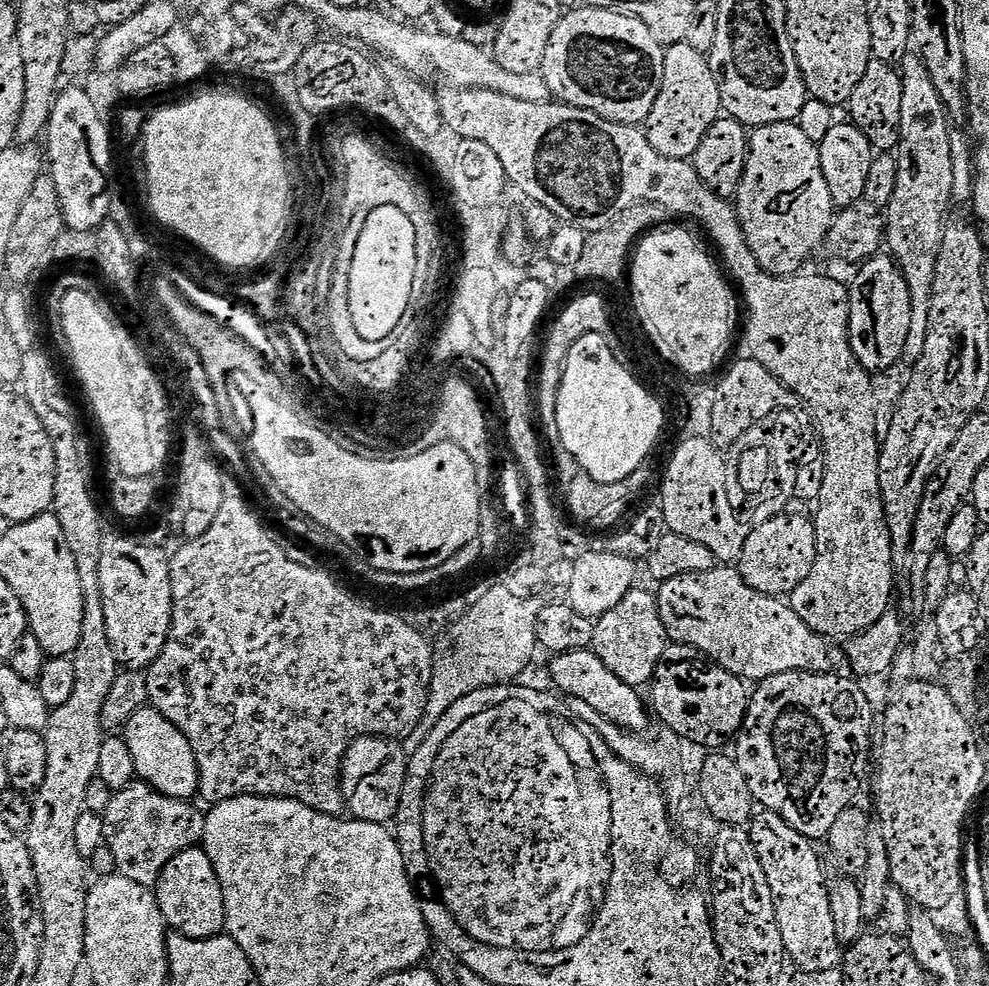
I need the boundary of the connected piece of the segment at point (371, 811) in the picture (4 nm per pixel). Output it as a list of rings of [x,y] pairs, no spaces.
[[[376,738],[368,743],[352,745],[350,752],[353,757],[368,755],[369,760],[356,760],[352,765],[349,763],[342,772],[342,780],[347,788],[346,808],[355,819],[385,826],[395,821],[398,798],[402,798],[402,782],[406,782],[409,757],[409,753],[403,752],[396,744],[399,743],[388,738]]]

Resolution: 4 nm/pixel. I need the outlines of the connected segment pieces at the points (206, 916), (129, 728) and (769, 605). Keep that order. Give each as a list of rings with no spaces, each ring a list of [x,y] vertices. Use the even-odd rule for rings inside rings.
[[[203,847],[187,848],[178,854],[178,858],[162,870],[154,891],[164,922],[171,931],[189,936],[191,940],[209,940],[225,931],[226,906],[222,898],[222,882],[218,882],[218,874]]]
[[[145,706],[137,710],[122,729],[122,742],[130,750],[136,776],[143,783],[179,800],[191,801],[199,793],[200,771],[190,742],[182,730],[178,730],[178,726],[171,724],[156,708]]]
[[[718,566],[714,570],[706,570],[705,573],[682,574],[680,577],[663,581],[659,588],[656,605],[660,608],[662,626],[669,641],[698,650],[712,663],[722,666],[745,682],[759,682],[774,674],[787,672],[828,674],[833,671],[829,641],[810,630],[810,626],[806,626],[806,622],[802,622],[802,618],[794,614],[791,603],[751,588],[735,567]]]

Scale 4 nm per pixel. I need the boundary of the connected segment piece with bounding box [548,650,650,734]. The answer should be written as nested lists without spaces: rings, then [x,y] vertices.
[[[594,651],[553,655],[550,661],[552,661],[552,665],[549,666],[548,672],[552,675],[553,682],[564,691],[565,697],[582,698],[582,702],[586,702],[586,706],[598,710],[598,714],[602,714],[602,718],[614,722],[614,726],[624,728],[627,732],[647,733],[650,712],[645,701],[644,704],[640,701],[641,693],[637,689],[631,688],[626,682],[622,682],[622,678],[618,678],[618,674],[610,674],[610,670],[606,670],[606,666],[596,657]]]

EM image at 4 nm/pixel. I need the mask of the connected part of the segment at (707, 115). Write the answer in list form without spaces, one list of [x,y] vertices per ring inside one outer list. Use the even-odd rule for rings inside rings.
[[[692,42],[667,45],[660,93],[646,121],[650,146],[654,146],[658,154],[666,154],[666,158],[691,161],[698,146],[702,146],[702,138],[706,138],[706,130],[721,116],[718,82],[710,70],[707,55],[700,53]]]

